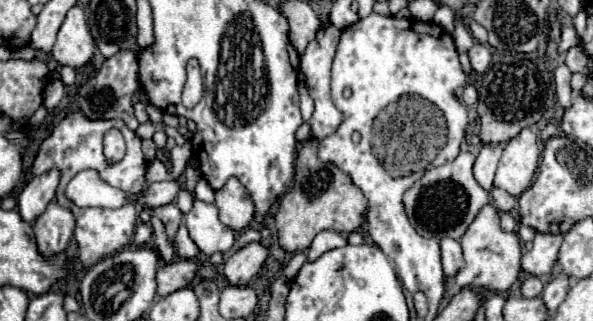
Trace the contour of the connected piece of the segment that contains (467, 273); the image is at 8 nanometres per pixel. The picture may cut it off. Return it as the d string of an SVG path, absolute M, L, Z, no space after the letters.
M488 204L480 210L476 220L468 226L466 234L460 238L462 252L464 252L464 268L456 274L456 284L460 288L490 288L498 292L506 292L518 278L522 266L522 248L520 238L516 232L504 232L500 228L500 216L496 206Z

